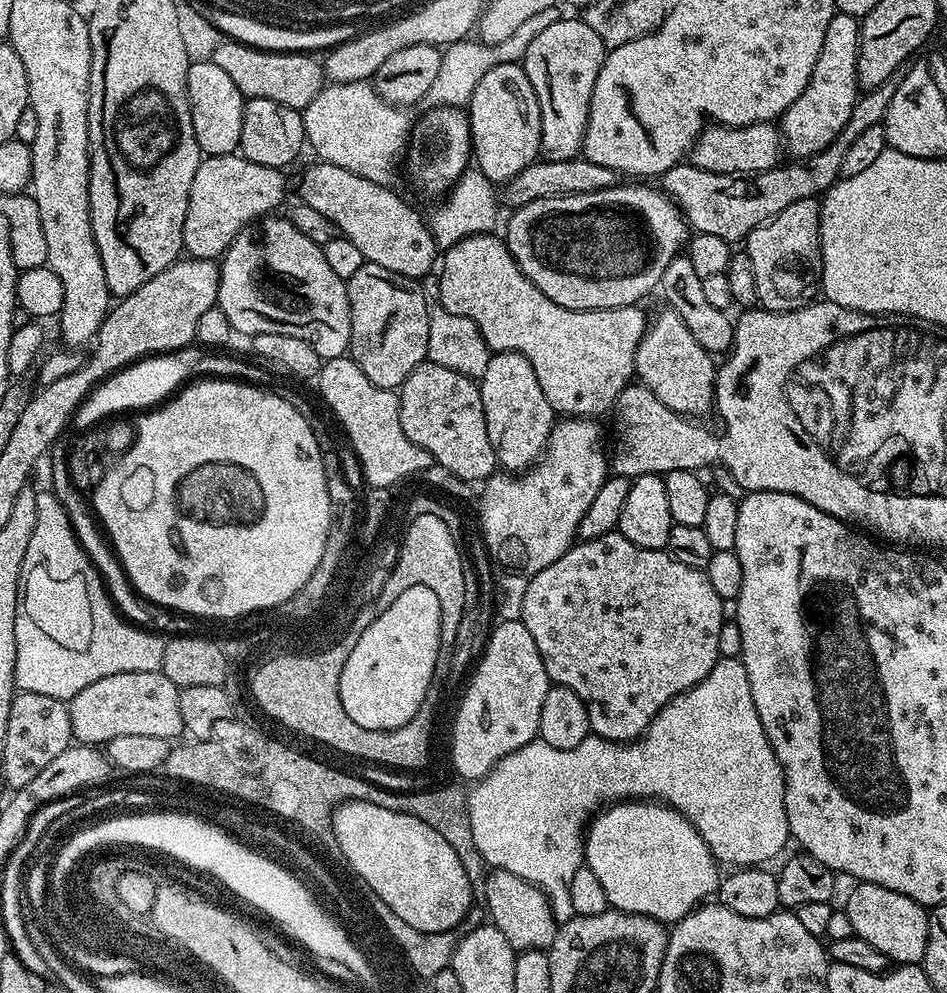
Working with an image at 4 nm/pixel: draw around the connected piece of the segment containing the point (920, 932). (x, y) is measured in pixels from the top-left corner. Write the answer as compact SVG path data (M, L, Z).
M866 884L855 885L856 889L848 896L848 901L842 904L842 910L850 918L853 933L862 937L870 946L882 950L889 961L901 964L920 964L926 954L928 941L929 913L925 905L906 898L906 894L898 894L886 886Z

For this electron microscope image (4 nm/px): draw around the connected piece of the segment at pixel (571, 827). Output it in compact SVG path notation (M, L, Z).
M725 655L723 658L717 660L714 670L706 678L702 678L702 682L698 682L693 688L688 689L688 691L683 692L682 695L674 697L667 706L665 706L657 716L652 719L648 731L644 733L643 736L631 741L631 742L621 742L618 740L607 740L601 736L595 734L590 734L584 741L578 746L574 746L574 750L554 750L554 746L550 746L542 739L531 740L526 746L522 746L518 750L514 750L510 754L506 754L506 758L502 758L497 762L495 766L492 767L492 771L488 773L487 776L481 778L481 780L475 781L471 785L470 791L467 793L468 798L468 817L470 818L470 830L474 830L474 846L478 846L478 850L482 854L485 865L491 866L493 869L501 868L502 870L510 871L512 874L518 875L518 877L525 879L526 882L532 883L534 887L538 887L548 896L549 906L552 908L553 918L556 920L557 925L562 925L571 920L573 916L576 915L574 910L574 902L570 898L570 886L569 882L574 878L574 874L579 868L585 863L584 859L584 838L586 835L586 825L591 821L593 815L601 811L602 806L611 806L617 802L623 802L625 800L651 800L656 802L663 802L668 805L668 807L678 810L689 820L693 826L695 826L698 831L702 834L702 838L708 843L709 848L712 849L713 856L716 857L717 861L724 862L726 860L728 863L732 864L730 866L764 866L769 862L767 860L772 860L780 851L783 850L787 844L790 844L790 833L788 830L788 819L786 818L786 794L784 793L784 771L782 766L778 762L778 758L774 754L774 750L770 746L770 742L766 736L766 730L762 728L762 718L758 718L758 710L754 710L754 698L750 694L750 678L746 678L746 666L744 661L737 658L735 655L728 656Z

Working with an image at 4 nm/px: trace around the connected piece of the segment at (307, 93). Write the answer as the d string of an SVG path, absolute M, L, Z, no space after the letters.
M222 40L215 48L210 59L222 67L226 74L233 79L235 86L247 99L254 97L270 98L274 102L282 102L291 108L303 109L320 93L326 83L326 77L321 61L315 60L315 55L301 54L298 52L274 52L271 50L257 50L246 44L240 44L233 40Z

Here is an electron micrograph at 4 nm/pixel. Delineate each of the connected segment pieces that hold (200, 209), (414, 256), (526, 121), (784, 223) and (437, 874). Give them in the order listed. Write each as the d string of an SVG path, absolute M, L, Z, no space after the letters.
M239 154L204 156L194 174L194 182L190 182L186 222L182 230L184 252L197 260L216 260L223 257L233 238L242 229L249 227L257 218L263 218L279 209L276 207L284 200L284 175L279 168L258 166L258 162L250 162Z
M315 163L300 176L299 199L334 222L340 235L362 250L367 263L414 281L437 267L438 249L429 221L425 217L423 220L398 193L391 192L387 183L362 178L342 166Z
M519 63L499 64L494 70L482 74L482 82L474 86L474 94L466 105L475 167L493 185L511 182L526 170L526 166L537 163L540 150L540 107Z
M813 198L799 200L794 206L786 206L782 214L754 229L746 241L746 255L754 270L754 286L759 307L765 312L793 312L796 308L804 308L817 299L820 287L822 266L822 250L820 249L820 206L821 201Z
M345 800L343 804L337 807L332 814L331 831L336 834L336 842L340 846L340 852L348 859L348 864L365 880L367 891L373 889L380 892L380 896L384 896L382 900L388 900L388 904L392 904L392 908L396 908L396 912L400 912L400 916L404 916L402 922L419 932L444 932L452 929L459 929L460 923L464 920L464 915L472 908L472 884L465 861L458 858L458 854L454 854L452 844L446 842L446 838L442 838L442 834L431 831L426 825L422 824L418 818L414 818L410 814L402 814L394 810L386 810L386 806L374 806L365 800Z

